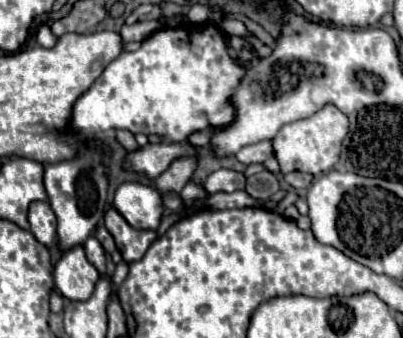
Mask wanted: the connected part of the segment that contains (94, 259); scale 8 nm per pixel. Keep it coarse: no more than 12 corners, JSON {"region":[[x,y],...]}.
{"region":[[98,239],[84,243],[86,257],[98,271],[104,271],[106,257]]}

